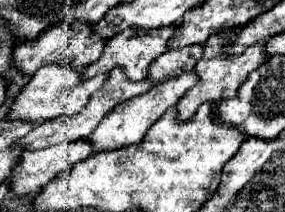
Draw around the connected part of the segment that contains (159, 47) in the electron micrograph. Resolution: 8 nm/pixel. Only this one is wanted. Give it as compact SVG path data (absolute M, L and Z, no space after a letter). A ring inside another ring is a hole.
M164 26L162 30L152 30L152 34L136 34L136 30L124 30L124 34L116 34L116 38L110 38L110 40L104 44L102 56L100 56L96 62L92 62L92 64L84 70L82 78L92 78L92 76L102 74L102 72L106 74L106 72L110 72L112 68L120 66L120 68L124 70L124 74L126 74L128 80L132 80L132 82L144 80L144 78L148 76L148 66L150 66L160 54L164 54L164 52L168 50L166 44L168 44L168 40L172 38L172 34L174 34L174 26Z

